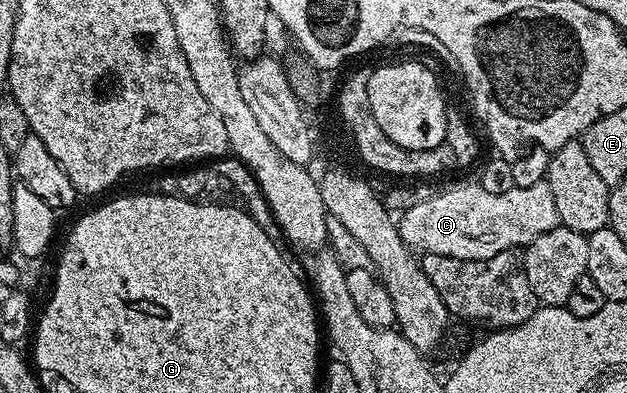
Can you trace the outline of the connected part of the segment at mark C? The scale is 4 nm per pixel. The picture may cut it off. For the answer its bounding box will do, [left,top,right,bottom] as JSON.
[397,181,560,261]

